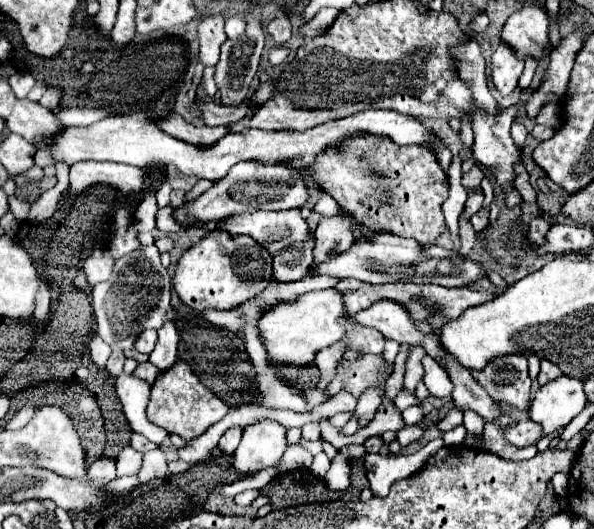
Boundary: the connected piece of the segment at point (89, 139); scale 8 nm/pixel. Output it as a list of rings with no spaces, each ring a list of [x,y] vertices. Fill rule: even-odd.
[[[361,111],[361,113],[355,113],[355,115],[349,115],[349,117],[343,117],[339,121],[329,121],[329,123],[323,123],[319,127],[313,127],[313,129],[307,129],[307,131],[263,131],[263,129],[247,129],[247,131],[241,131],[241,133],[233,133],[229,131],[225,137],[221,137],[217,143],[213,145],[207,145],[207,147],[199,147],[199,145],[191,145],[191,143],[185,143],[185,141],[179,141],[167,133],[163,133],[161,129],[155,127],[153,119],[149,119],[145,113],[133,113],[133,115],[113,115],[113,117],[107,117],[95,125],[89,125],[89,127],[67,127],[63,131],[63,135],[59,135],[53,143],[43,143],[43,147],[37,149],[37,157],[43,161],[43,165],[49,165],[49,163],[57,163],[57,161],[65,161],[67,165],[73,165],[77,161],[85,161],[85,159],[93,159],[93,161],[115,161],[115,163],[127,163],[127,165],[137,165],[137,167],[167,167],[169,163],[173,163],[183,175],[195,175],[195,177],[203,177],[203,179],[209,179],[209,181],[219,181],[221,177],[227,175],[227,171],[239,163],[239,161],[255,161],[259,159],[261,163],[295,163],[295,167],[309,167],[315,157],[331,147],[331,145],[337,145],[339,141],[343,141],[345,137],[351,137],[351,135],[357,135],[357,133],[375,133],[375,135],[385,135],[389,139],[393,139],[395,143],[399,145],[415,145],[415,143],[427,143],[435,153],[437,153],[437,159],[441,163],[443,169],[449,167],[451,163],[451,151],[445,147],[443,142],[431,129],[427,129],[425,125],[421,125],[415,117],[407,117],[407,115],[401,115],[401,113],[395,113],[395,111]]]

